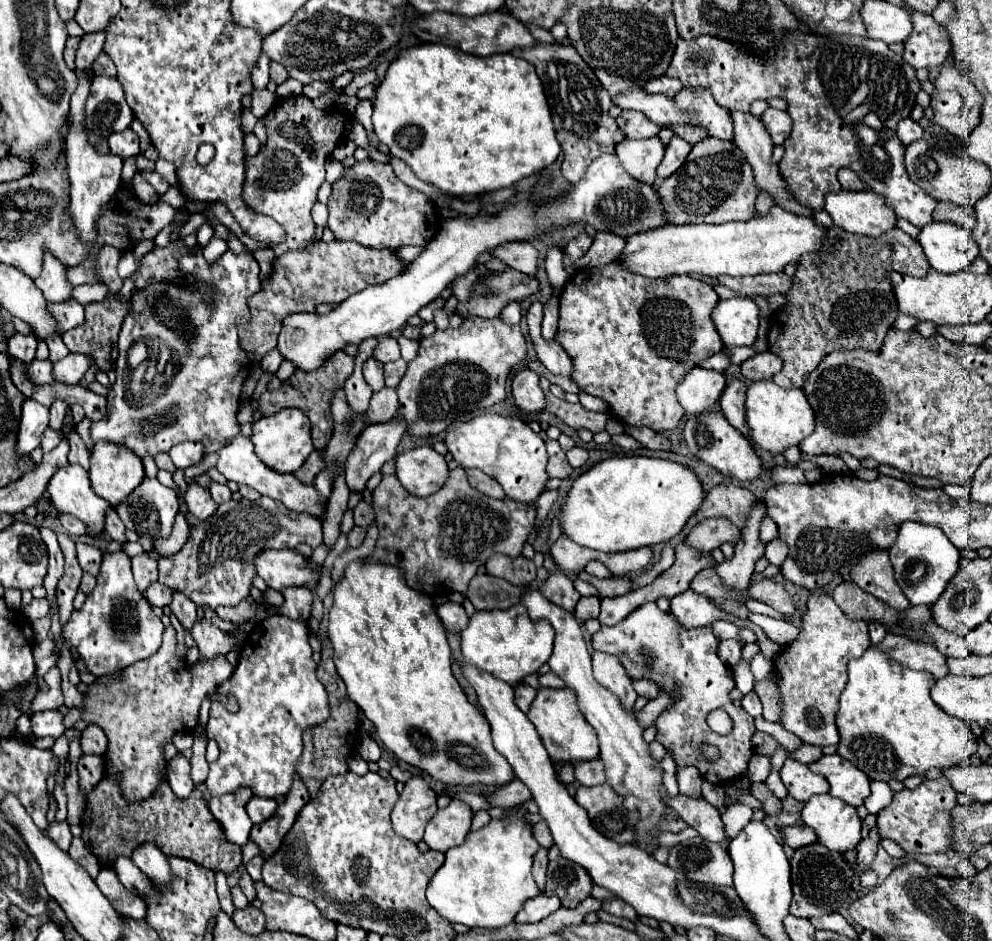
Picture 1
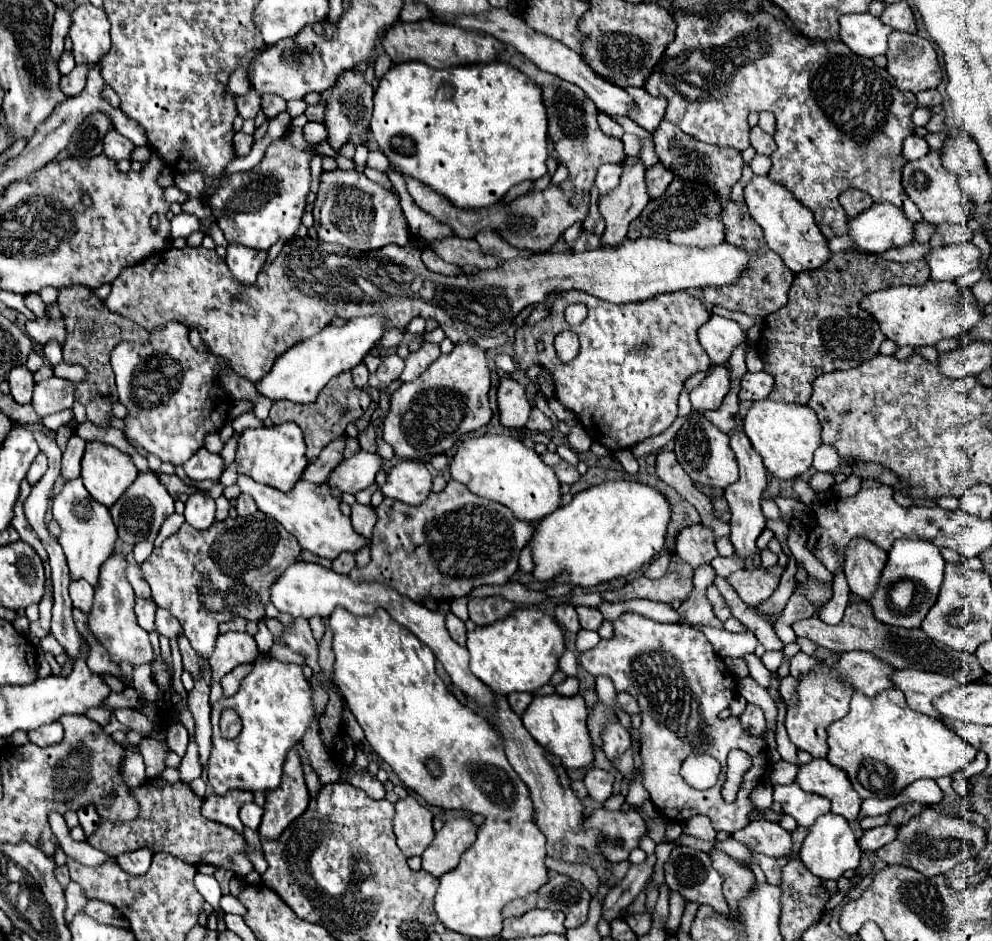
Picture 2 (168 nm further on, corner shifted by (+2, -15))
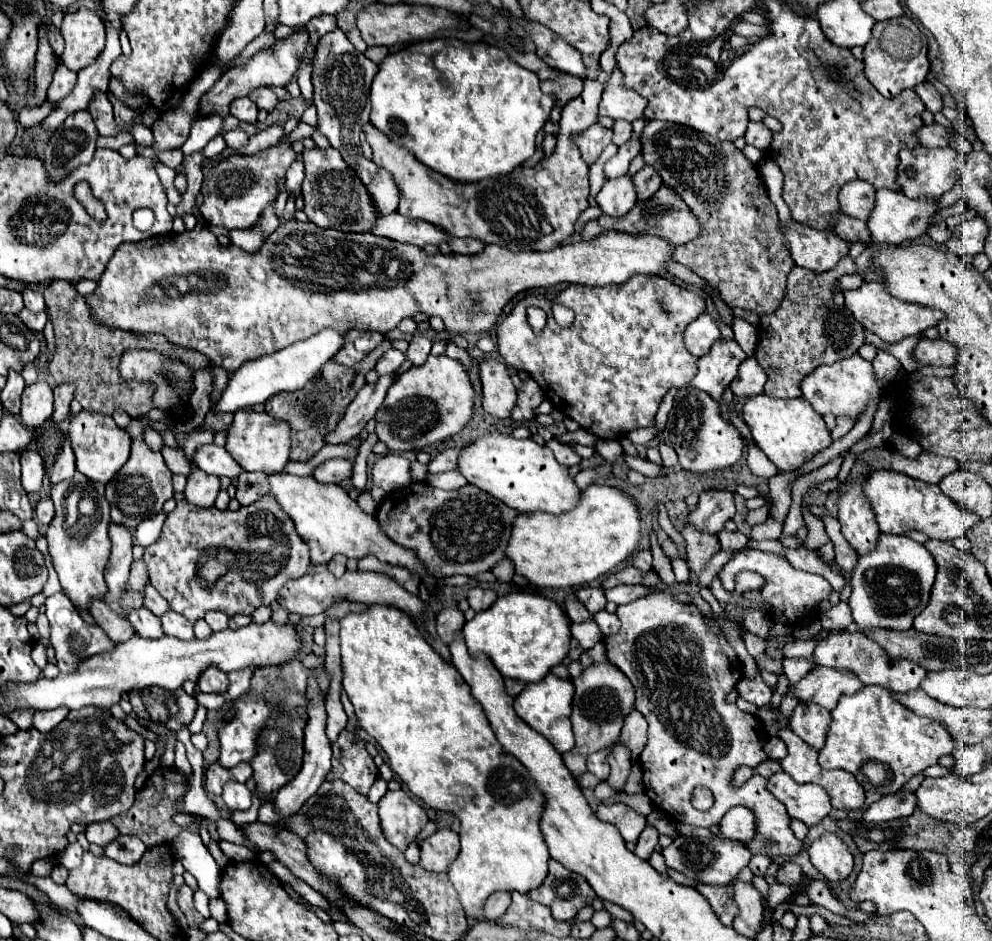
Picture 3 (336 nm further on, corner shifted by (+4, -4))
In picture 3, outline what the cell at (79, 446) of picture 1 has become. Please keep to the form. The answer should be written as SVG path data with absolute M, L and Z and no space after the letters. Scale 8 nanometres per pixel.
M64 383L64 385L54 387L54 415L52 415L54 423L60 423L68 417L70 401L74 399L74 389L76 387L72 383Z

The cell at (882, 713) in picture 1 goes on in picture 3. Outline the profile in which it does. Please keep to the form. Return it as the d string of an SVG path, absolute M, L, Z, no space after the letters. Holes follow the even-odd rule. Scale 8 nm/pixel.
M878 685L862 687L854 695L840 697L836 709L832 711L832 725L824 747L820 749L822 769L844 769L856 777L856 781L866 791L876 791L880 795L896 793L904 783L926 767L938 763L942 755L954 753L956 743L952 735L932 719L918 717L904 705L900 705L888 689ZM866 763L882 763L886 779L882 783L872 783L864 775Z

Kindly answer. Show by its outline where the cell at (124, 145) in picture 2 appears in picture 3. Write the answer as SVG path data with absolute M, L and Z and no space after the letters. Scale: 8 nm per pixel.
M96 93L96 97L92 97L92 105L88 105L86 111L92 115L100 135L118 135L118 127L112 115L112 103L108 101L106 93Z

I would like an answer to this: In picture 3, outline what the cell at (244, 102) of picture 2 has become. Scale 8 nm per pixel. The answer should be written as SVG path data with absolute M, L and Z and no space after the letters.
M240 97L240 99L232 101L232 105L230 105L230 115L234 115L238 121L256 123L258 107L256 107L248 97Z

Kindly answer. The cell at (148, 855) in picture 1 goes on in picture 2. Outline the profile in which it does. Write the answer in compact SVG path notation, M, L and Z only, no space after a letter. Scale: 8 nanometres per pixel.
M140 848L140 850L118 856L118 866L124 872L134 874L134 876L146 874L150 870L150 864L152 864L152 852L148 848Z

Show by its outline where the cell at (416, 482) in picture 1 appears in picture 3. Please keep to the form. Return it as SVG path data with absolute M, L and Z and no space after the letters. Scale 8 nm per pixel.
M384 455L376 459L372 465L372 485L384 489L384 491L396 491L402 487L408 487L412 483L408 473L410 461L402 455Z

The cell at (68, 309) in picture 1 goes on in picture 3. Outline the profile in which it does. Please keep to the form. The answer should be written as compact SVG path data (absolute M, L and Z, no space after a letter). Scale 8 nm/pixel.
M22 309L18 313L18 317L24 321L24 325L28 325L28 329L32 329L34 333L42 333L46 321L48 321L48 315L42 311L42 313L32 313L28 309Z

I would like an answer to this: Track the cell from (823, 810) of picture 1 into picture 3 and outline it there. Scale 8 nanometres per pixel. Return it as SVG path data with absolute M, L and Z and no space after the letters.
M834 833L822 835L814 841L808 849L812 865L828 879L828 881L842 881L848 879L852 871L852 855L844 841L840 841Z

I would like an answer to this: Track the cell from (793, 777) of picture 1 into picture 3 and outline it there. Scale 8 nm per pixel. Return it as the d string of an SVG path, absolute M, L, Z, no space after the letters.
M778 771L768 779L766 789L784 803L788 815L792 819L800 819L802 823L816 825L820 823L832 809L830 797L820 785L800 785L788 773Z

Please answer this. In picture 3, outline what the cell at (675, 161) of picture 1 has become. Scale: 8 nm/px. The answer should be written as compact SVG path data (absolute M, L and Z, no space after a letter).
M644 165L632 179L636 183L636 197L638 201L646 201L648 197L652 197L652 193L656 193L656 189L660 189L662 181L658 177L658 173L650 167L650 165Z

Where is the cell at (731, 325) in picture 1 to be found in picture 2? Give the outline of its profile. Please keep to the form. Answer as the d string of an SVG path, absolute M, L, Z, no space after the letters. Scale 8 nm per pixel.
M712 314L710 320L700 326L698 340L712 364L728 364L728 358L736 350L736 346L746 344L746 334L738 322Z

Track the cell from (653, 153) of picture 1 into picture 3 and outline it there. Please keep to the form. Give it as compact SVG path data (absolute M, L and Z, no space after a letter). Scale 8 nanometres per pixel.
M628 175L618 179L606 179L604 187L596 195L596 203L604 215L624 217L636 205L636 191Z

